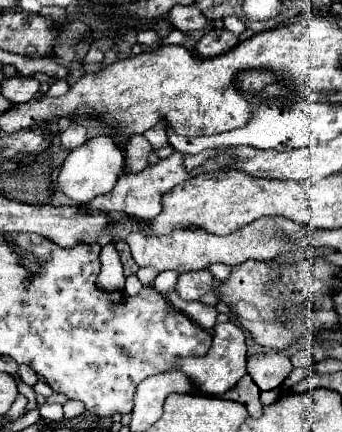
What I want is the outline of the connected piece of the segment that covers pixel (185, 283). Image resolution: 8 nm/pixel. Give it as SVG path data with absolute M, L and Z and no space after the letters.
M207 269L187 271L177 277L175 291L185 301L199 301L205 293L213 291L213 275Z

